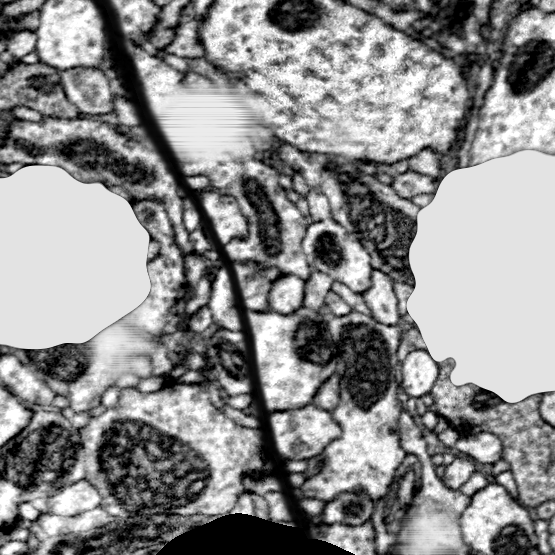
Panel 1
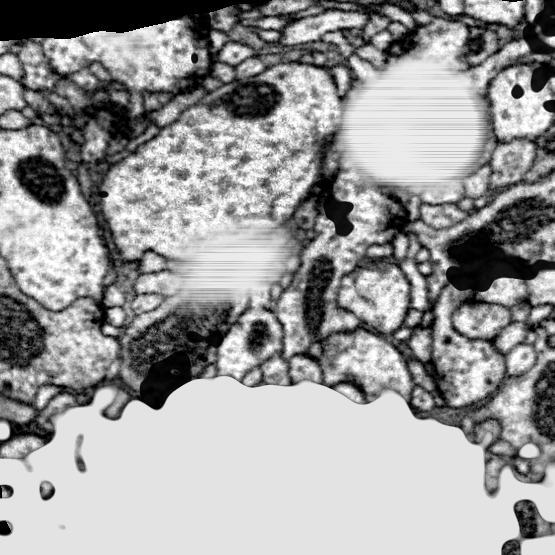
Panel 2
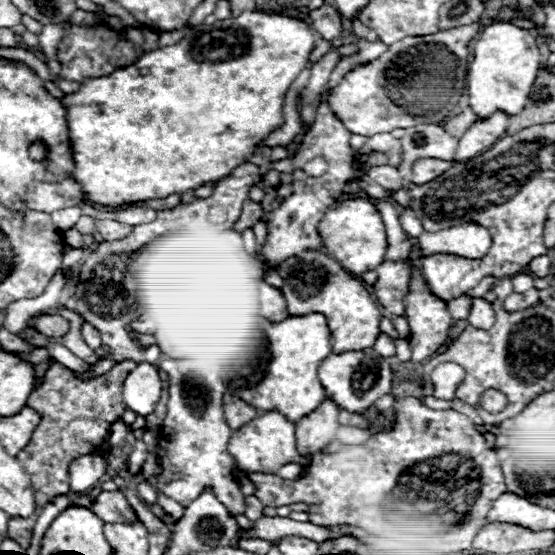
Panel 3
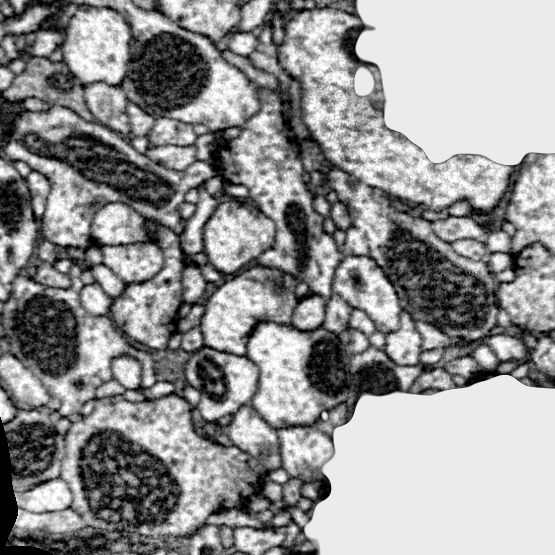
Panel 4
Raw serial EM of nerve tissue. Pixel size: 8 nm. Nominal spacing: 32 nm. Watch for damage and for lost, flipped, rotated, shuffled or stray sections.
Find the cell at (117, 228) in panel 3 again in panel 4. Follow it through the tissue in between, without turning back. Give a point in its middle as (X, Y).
(473, 249)

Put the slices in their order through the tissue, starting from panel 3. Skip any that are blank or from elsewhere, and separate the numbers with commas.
3, 4, 2, 1

